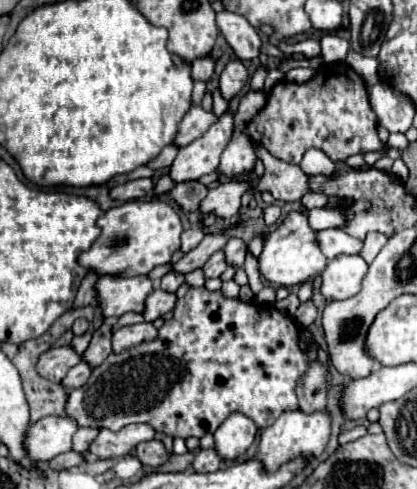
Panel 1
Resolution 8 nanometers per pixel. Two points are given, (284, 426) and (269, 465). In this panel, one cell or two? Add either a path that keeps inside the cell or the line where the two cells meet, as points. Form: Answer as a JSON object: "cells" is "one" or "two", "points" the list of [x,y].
{"cells":"one","points":[[283,450]]}

